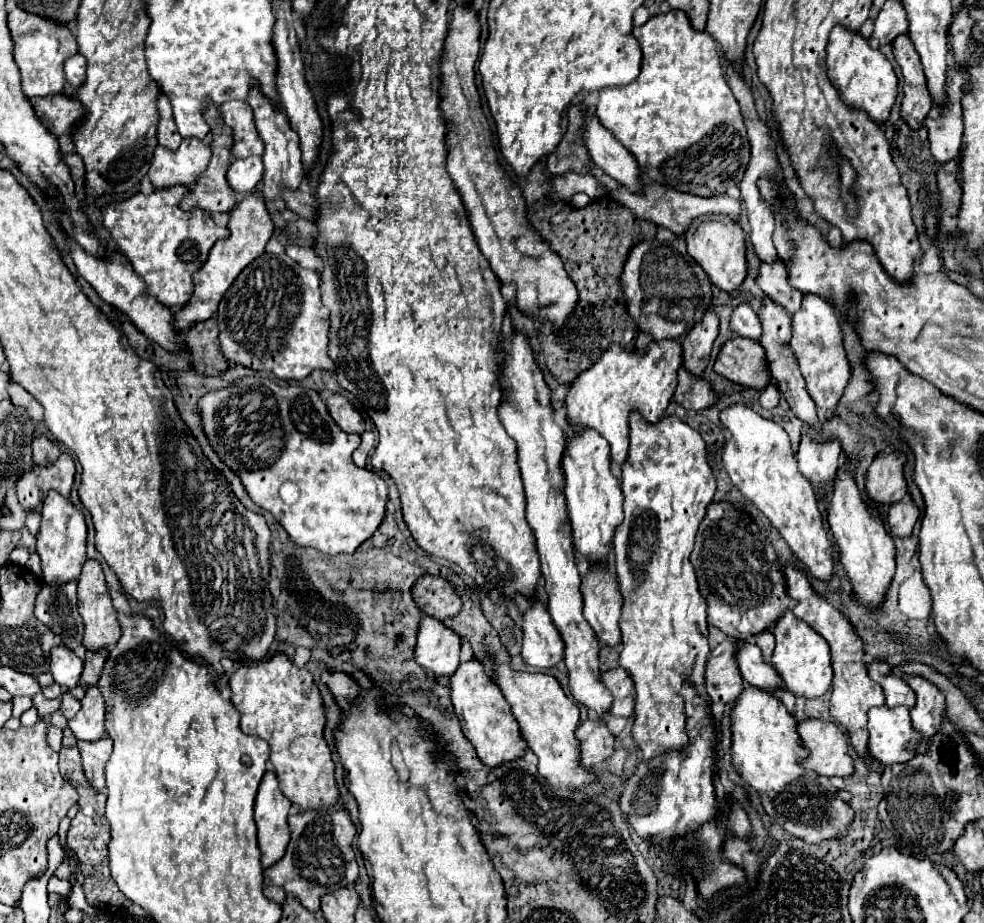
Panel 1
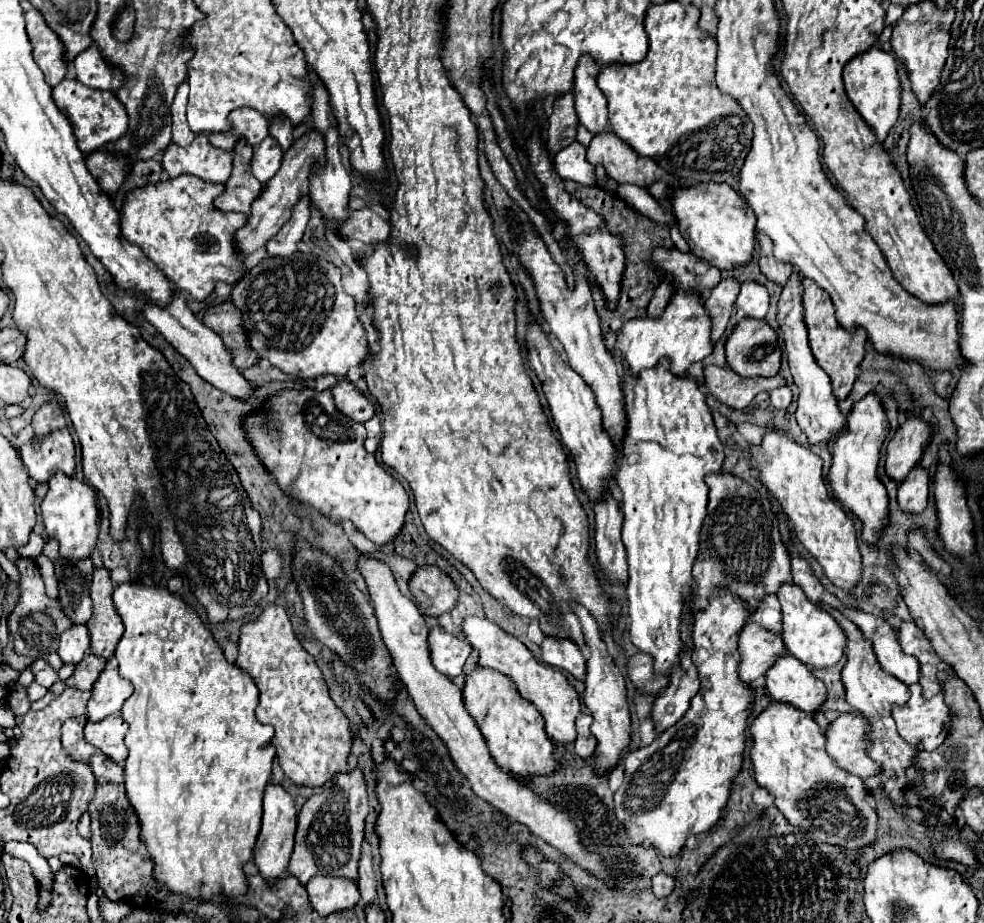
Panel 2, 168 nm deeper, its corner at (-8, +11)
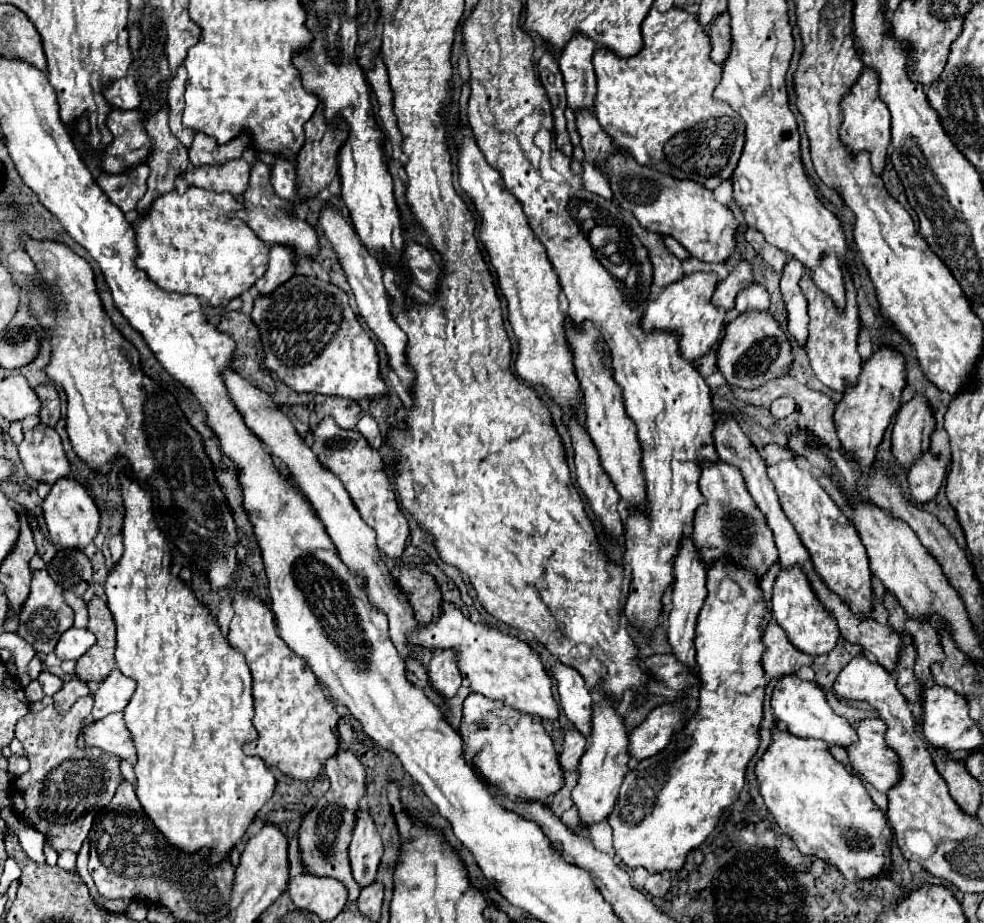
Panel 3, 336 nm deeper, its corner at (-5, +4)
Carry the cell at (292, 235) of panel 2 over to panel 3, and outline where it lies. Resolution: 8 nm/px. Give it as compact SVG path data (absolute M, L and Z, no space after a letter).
M281 246L271 248L267 272L255 282L255 288L259 294L271 296L273 290L277 290L281 284L285 284L285 280L289 280L295 274L293 256L289 250L291 248L281 248Z

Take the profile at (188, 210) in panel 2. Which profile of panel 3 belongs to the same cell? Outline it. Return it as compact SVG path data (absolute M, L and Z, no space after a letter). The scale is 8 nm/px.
M195 186L187 188L185 194L169 192L159 196L153 202L149 214L133 222L137 234L137 248L141 252L141 256L137 258L137 268L143 268L143 272L147 272L147 276L151 276L151 280L159 284L159 288L179 294L195 294L209 306L219 306L225 300L241 296L265 272L269 262L269 246L261 242L243 220L231 218L231 210L231 194L219 194Z

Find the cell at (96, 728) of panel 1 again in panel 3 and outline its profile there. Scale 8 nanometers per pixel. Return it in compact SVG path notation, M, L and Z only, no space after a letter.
M113 670L95 692L93 718L101 720L111 712L121 712L135 692L135 682L121 674L121 670Z

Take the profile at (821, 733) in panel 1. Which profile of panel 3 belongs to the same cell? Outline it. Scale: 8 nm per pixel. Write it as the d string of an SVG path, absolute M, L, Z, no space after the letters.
M879 718L861 720L857 734L859 742L847 748L851 766L879 792L889 792L901 780L901 766L899 756L885 744L885 722Z

